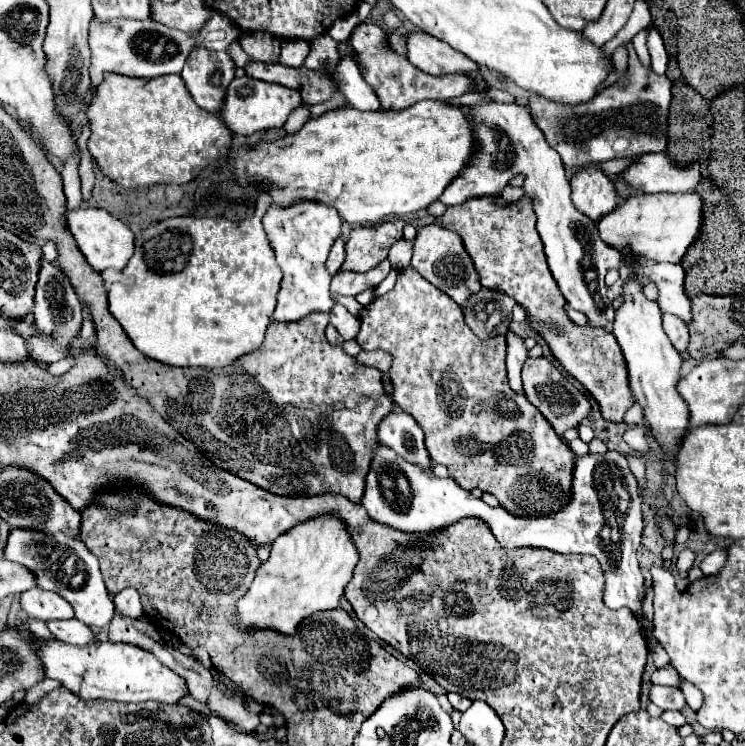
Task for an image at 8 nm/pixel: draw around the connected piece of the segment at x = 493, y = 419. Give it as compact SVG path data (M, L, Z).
M407 266L405 270L397 272L397 282L395 282L393 290L389 290L383 298L371 302L369 306L365 306L361 310L361 330L355 340L359 342L359 346L363 350L379 350L381 348L391 354L393 360L391 360L389 376L391 376L391 384L393 384L393 396L391 396L393 402L415 418L415 422L425 432L425 448L427 448L431 460L447 466L449 474L455 478L455 482L461 488L465 488L465 490L479 488L483 492L497 496L501 506L505 510L511 510L511 514L551 514L551 510L559 510L559 506L563 506L563 502L567 500L567 490L571 488L571 470L575 466L575 456L573 456L571 448L551 430L551 426L547 426L547 420L543 418L543 414L539 414L539 410L535 410L535 406L531 402L527 402L527 398L523 394L519 396L509 388L507 370L505 370L505 348L507 348L505 336L491 338L491 340L475 338L475 334L471 334L471 330L467 330L467 324L463 322L461 306L451 302L451 298L447 298L447 294L443 294L441 290L431 286L427 280L423 280L419 274L415 274L415 270L411 266Z

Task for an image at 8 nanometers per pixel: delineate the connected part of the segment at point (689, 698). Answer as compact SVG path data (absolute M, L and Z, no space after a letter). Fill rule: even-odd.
M687 680L679 682L679 690L683 692L687 706L691 710L699 710L699 706L703 704L703 694L699 694L699 690L695 686L691 686L691 682L687 682Z

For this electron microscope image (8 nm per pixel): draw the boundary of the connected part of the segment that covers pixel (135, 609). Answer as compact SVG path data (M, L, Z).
M125 588L119 594L115 594L113 604L115 604L115 614L121 614L127 618L141 618L143 616L143 608L141 608L139 594L135 588Z

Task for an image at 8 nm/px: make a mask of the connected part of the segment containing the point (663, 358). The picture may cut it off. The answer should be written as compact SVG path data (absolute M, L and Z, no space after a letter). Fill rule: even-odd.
M631 276L623 284L623 302L615 310L613 320L613 334L625 354L627 370L629 370L629 386L635 396L635 400L643 408L643 418L649 422L653 430L653 438L657 444L667 450L667 454L677 454L679 442L683 440L683 434L687 434L689 426L689 410L683 398L679 398L679 392L675 390L679 382L679 368L681 368L681 356L669 342L667 334L661 328L661 310L655 300L647 300L643 294L643 282L639 282L635 276Z

